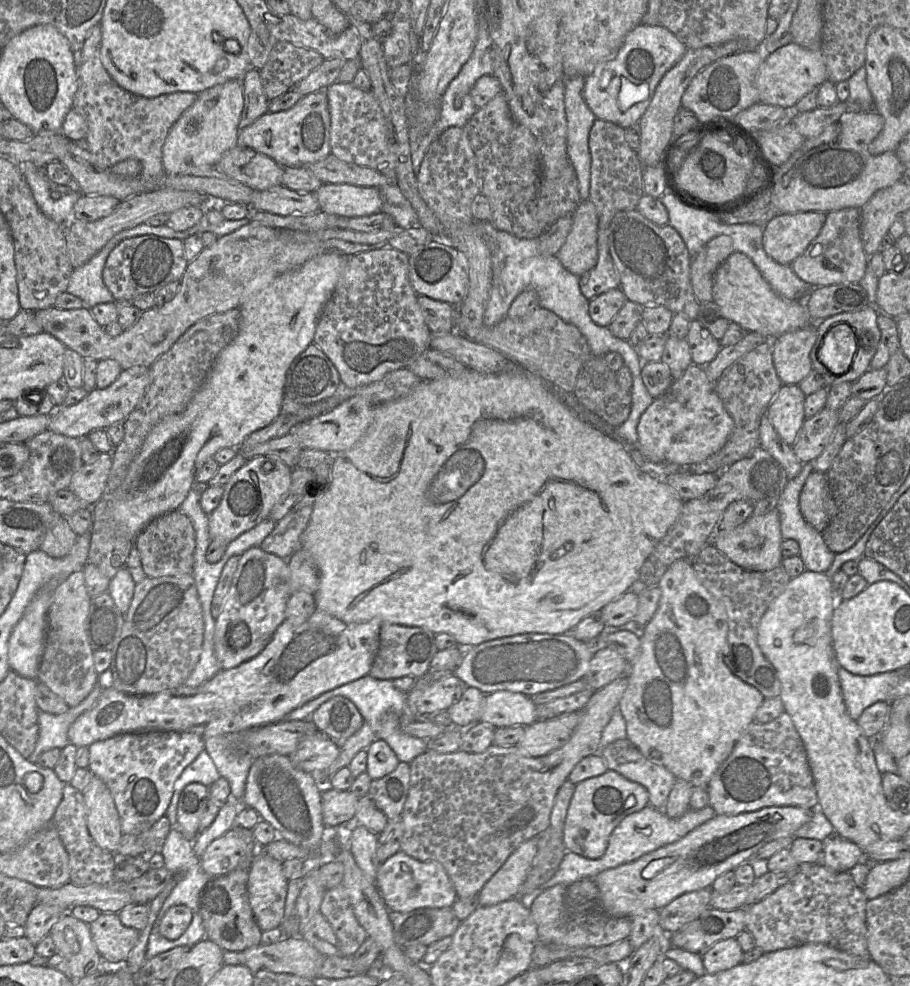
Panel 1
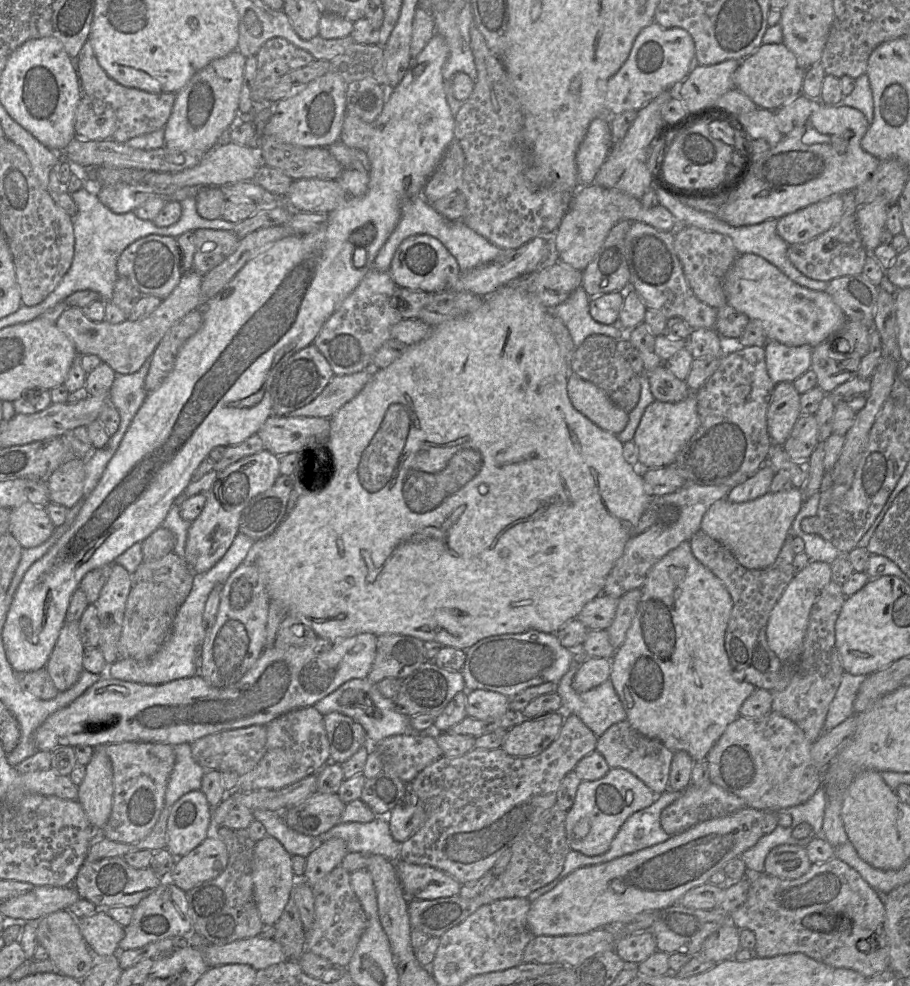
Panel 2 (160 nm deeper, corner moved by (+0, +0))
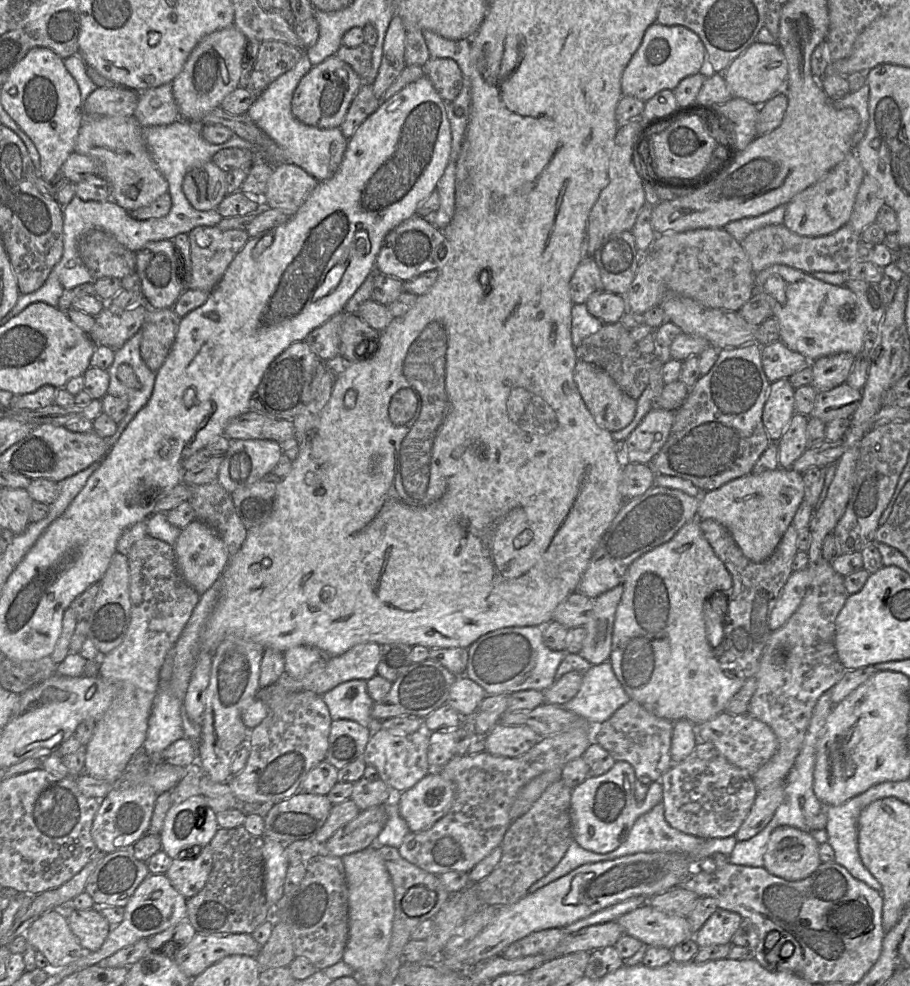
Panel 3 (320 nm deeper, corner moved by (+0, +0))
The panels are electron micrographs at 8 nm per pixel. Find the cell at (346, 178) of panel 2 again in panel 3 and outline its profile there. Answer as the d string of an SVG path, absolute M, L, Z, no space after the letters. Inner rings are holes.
M305 52L296 65L271 82L250 106L246 114L287 153L290 163L300 166L318 181L331 178L339 168L348 139L339 127L320 129L296 119L291 110L292 96L301 78L312 68Z

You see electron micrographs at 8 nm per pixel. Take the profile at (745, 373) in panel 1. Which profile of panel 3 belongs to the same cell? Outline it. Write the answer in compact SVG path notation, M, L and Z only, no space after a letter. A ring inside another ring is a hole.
M753 341L740 347L718 351L714 366L700 377L680 408L674 411L668 439L650 462L657 474L688 480L701 491L708 492L752 472L757 460L771 443L762 422L763 408L771 384L762 367L762 348L758 342Z

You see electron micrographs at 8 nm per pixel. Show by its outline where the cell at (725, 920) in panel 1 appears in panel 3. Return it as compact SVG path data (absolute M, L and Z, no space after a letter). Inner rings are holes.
M646 903L620 916L616 922L624 934L648 946L673 949L695 935L686 917L663 912Z

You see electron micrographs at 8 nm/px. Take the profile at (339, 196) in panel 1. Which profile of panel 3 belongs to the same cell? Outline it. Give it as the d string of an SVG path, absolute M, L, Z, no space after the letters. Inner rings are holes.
M293 163L274 167L262 197L266 206L294 214L319 183Z

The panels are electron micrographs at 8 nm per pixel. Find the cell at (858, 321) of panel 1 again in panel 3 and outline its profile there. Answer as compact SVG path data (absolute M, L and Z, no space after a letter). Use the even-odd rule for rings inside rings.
M839 353L810 362L813 373L811 385L817 392L825 392L846 383L855 359L850 353Z

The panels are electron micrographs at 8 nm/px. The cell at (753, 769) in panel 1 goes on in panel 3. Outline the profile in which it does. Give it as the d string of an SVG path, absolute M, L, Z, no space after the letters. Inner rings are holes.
M721 712L697 727L698 740L712 742L718 754L733 765L748 771L752 776L776 752L778 740L772 729L764 722L746 714Z

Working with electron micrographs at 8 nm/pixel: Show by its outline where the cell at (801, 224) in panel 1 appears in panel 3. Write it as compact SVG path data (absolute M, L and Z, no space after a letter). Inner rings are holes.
M852 151L823 178L798 193L786 205L783 224L801 236L819 237L834 233L848 223L865 174L857 154Z

